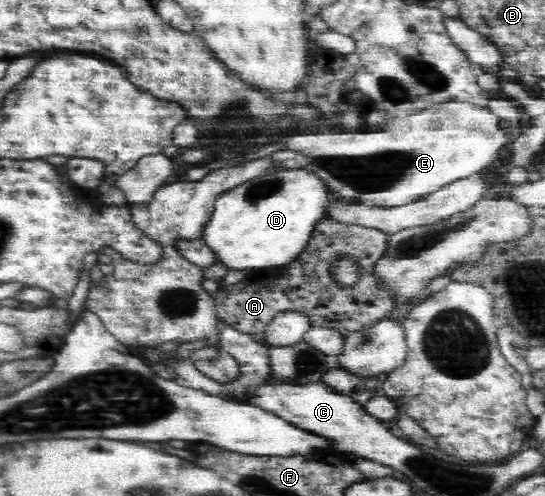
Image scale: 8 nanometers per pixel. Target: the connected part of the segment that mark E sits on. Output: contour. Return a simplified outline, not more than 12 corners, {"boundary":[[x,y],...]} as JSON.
{"boundary":[[448,101],[388,130],[294,134],[333,195],[404,207],[514,132]]}

